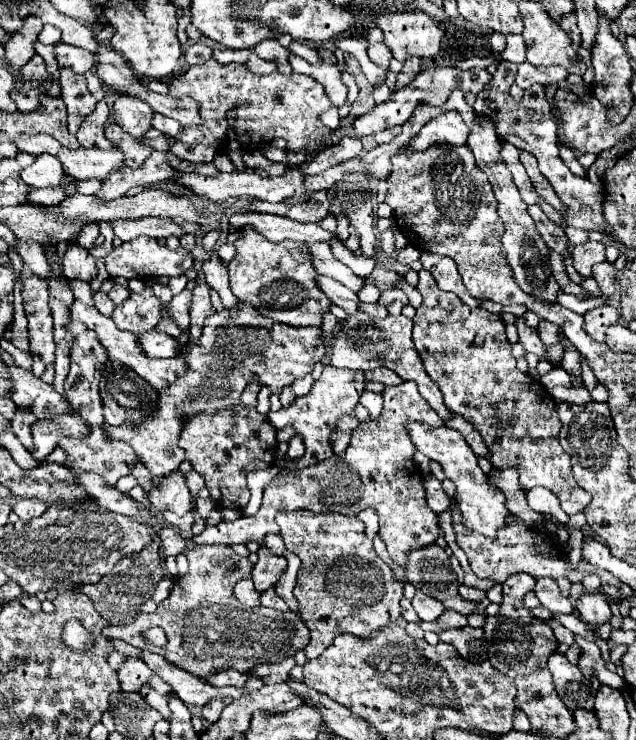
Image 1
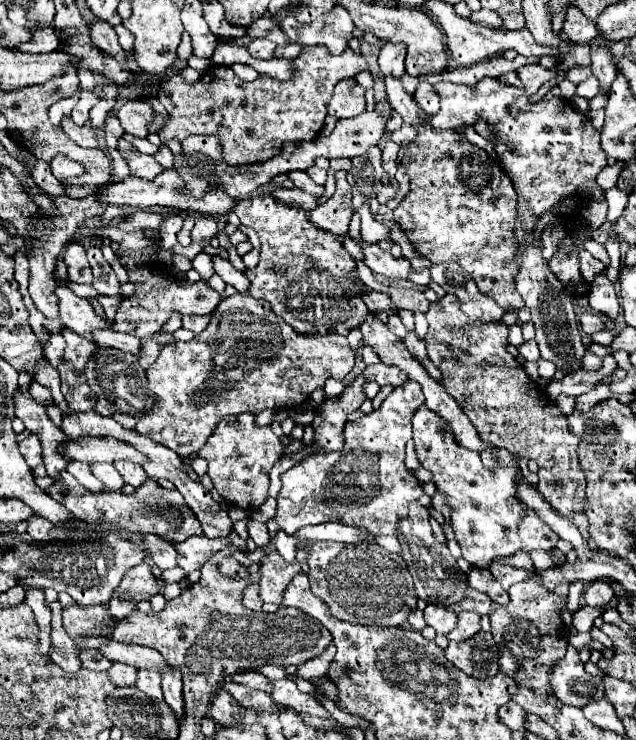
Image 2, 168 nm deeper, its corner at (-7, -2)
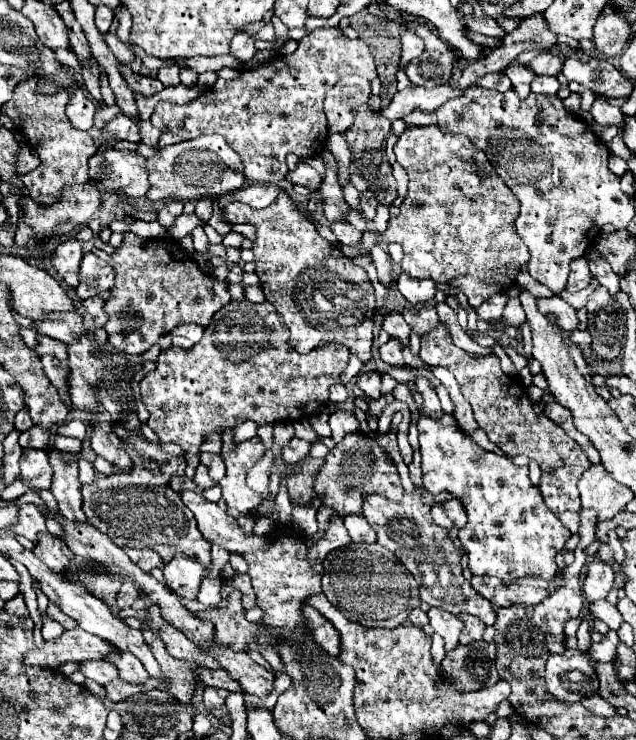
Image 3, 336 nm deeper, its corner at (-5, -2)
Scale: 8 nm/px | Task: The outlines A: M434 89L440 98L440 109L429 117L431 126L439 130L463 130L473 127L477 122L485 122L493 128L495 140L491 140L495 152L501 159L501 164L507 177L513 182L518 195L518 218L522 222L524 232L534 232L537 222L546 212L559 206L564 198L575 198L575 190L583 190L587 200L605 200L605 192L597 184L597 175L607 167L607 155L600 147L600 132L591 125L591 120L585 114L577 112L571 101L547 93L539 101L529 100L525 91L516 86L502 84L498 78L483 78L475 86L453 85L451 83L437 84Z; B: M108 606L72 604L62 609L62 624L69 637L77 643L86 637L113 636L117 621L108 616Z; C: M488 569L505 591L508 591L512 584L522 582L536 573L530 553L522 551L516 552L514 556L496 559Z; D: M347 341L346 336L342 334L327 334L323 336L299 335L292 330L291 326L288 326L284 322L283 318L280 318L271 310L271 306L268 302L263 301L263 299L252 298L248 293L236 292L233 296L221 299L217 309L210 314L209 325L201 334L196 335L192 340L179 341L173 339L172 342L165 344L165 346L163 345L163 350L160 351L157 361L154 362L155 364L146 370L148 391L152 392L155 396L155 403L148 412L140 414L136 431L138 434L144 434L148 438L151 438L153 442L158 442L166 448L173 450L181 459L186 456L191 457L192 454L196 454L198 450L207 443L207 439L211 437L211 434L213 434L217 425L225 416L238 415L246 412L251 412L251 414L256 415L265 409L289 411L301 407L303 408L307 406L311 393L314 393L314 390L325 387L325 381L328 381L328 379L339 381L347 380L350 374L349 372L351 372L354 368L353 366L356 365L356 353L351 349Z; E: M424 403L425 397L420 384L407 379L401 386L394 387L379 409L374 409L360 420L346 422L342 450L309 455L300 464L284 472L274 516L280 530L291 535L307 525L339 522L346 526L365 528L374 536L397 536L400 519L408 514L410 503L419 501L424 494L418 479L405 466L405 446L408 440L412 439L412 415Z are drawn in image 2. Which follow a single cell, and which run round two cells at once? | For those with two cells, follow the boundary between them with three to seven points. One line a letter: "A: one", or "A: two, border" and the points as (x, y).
A: one
B: one
C: two, border (495, 561), (508, 563), (515, 567), (522, 567), (532, 574)
D: one
E: one

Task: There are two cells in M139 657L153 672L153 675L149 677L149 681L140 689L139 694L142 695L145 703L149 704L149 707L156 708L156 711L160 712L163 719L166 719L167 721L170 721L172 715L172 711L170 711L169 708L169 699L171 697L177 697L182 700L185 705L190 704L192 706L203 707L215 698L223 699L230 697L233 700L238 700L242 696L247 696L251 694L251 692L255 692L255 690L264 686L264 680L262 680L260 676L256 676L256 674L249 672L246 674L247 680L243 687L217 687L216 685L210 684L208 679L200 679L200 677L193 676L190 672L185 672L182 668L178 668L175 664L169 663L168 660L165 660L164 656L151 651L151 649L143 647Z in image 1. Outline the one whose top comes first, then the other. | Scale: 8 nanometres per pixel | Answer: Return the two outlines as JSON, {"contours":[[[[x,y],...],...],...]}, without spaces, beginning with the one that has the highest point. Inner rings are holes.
{"contours":[[[[143,647],[139,657],[147,664],[148,668],[152,669],[153,674],[160,676],[161,680],[168,683],[169,687],[176,692],[177,698],[182,700],[185,705],[203,707],[215,698],[230,697],[233,700],[238,700],[264,686],[264,680],[260,676],[249,672],[246,674],[247,680],[243,687],[217,687],[210,684],[208,679],[200,679],[200,677],[178,668],[175,664],[169,663],[164,656],[151,651],[151,649]]],[[[153,674],[149,677],[149,681],[140,689],[139,694],[142,695],[145,703],[149,704],[149,707],[156,708],[163,719],[170,721],[172,711],[169,708],[169,699],[177,697],[177,694],[168,683],[161,680],[160,676]]]]}

